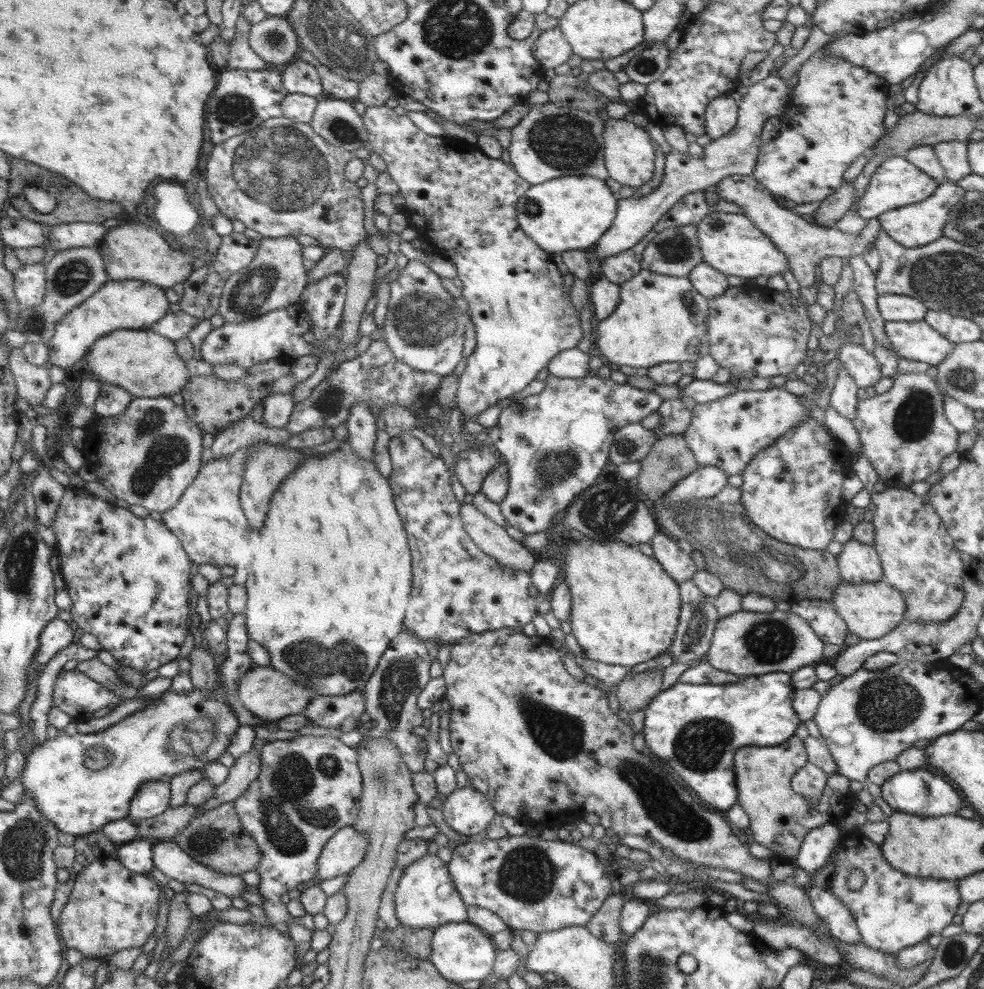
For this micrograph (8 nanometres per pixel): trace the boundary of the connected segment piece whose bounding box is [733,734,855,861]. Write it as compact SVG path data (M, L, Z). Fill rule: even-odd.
M795 734L776 746L744 746L734 753L734 774L738 789L737 803L749 816L754 842L772 850L777 861L796 859L800 845L809 830L824 823L839 824L852 810L855 798L849 791L849 779L836 772L828 774L826 786L816 806L808 804L792 790L790 779L808 762L804 742Z

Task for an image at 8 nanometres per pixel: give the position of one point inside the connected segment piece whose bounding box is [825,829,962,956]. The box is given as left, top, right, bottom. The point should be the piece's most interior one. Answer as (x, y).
(893, 911)

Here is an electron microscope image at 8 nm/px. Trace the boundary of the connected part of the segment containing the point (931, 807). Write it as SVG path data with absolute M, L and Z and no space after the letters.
M926 768L897 772L886 779L881 787L880 796L894 811L918 816L942 816L958 814L964 803L958 792L942 777L932 774Z

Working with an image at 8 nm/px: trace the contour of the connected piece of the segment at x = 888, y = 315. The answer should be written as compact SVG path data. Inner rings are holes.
M880 294L877 306L885 321L914 322L925 320L927 307L920 300L904 294Z

